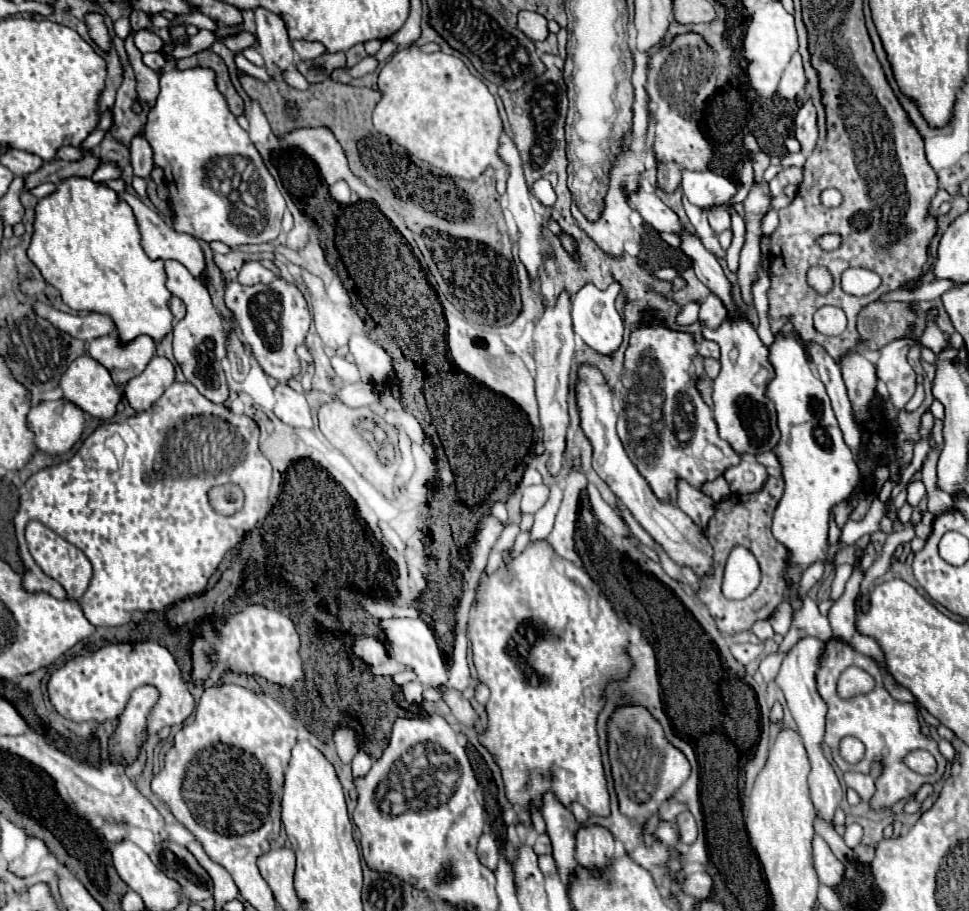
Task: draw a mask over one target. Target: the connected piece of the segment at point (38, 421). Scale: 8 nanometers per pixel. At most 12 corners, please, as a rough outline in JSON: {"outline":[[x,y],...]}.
{"outline":[[59,398],[31,408],[35,448],[65,454],[85,414]]}

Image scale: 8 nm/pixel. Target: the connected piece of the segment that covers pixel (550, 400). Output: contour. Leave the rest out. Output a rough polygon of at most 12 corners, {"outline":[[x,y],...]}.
{"outline":[[571,300],[543,302],[533,326],[535,386],[547,466],[565,450],[569,372]]}

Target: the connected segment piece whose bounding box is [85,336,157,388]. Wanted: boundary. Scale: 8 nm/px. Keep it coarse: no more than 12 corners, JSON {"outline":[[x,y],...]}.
{"outline":[[115,336],[87,344],[85,354],[123,388],[145,370],[155,342],[139,336],[121,346]]}

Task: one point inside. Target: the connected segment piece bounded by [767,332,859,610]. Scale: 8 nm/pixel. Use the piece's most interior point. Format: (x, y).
(819, 470)

